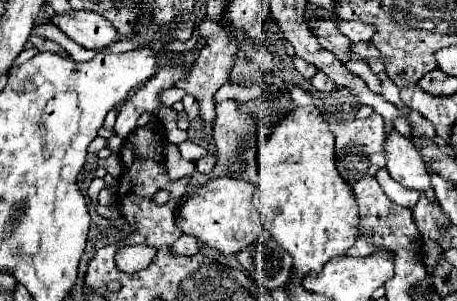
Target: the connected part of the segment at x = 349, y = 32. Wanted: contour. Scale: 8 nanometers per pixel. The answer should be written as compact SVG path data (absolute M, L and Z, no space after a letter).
M336 20L336 28L348 36L352 42L364 42L370 40L370 36L374 34L374 28L364 24L364 22L346 22L346 20Z

